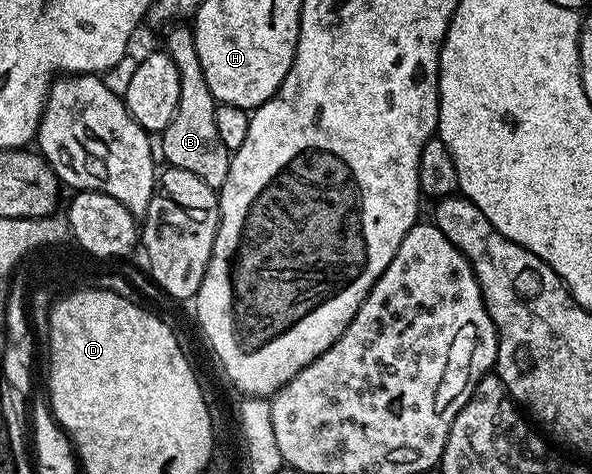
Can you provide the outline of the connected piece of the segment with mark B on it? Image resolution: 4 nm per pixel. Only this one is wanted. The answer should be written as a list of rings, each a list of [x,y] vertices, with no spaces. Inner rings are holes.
[[[178,22],[170,30],[164,50],[170,55],[172,62],[176,62],[176,70],[180,74],[180,102],[172,122],[160,133],[165,163],[171,168],[188,170],[188,174],[196,174],[196,178],[203,180],[208,187],[221,190],[228,178],[232,154],[226,149],[224,142],[220,142],[220,134],[216,130],[216,101],[212,90],[208,90],[204,66],[200,66],[200,54],[196,54],[194,29]]]

